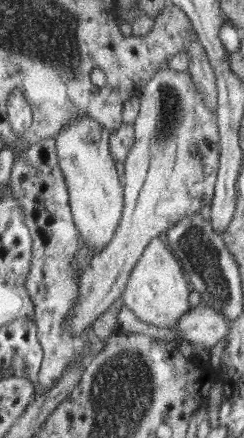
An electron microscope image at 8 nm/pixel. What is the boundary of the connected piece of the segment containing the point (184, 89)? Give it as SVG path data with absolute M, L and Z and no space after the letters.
M164 65L154 75L149 87L140 96L140 112L136 118L135 142L124 166L125 206L117 234L100 252L93 255L80 276L81 296L67 318L73 336L78 339L91 324L104 314L116 298L125 292L130 273L154 237L164 236L184 218L198 214L216 196L217 174L221 165L221 128L217 111L210 111L205 98L198 92L196 81L186 71L172 71Z

